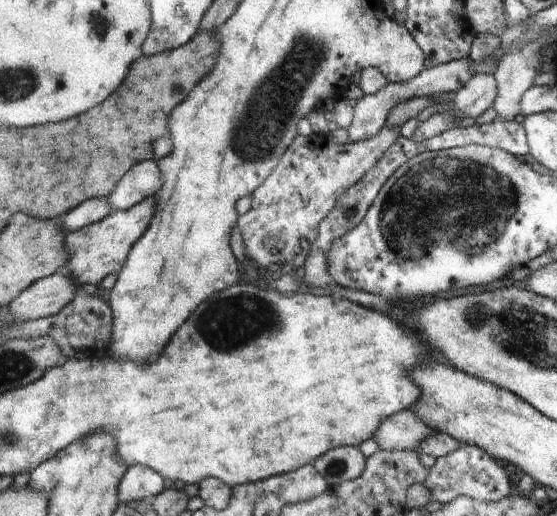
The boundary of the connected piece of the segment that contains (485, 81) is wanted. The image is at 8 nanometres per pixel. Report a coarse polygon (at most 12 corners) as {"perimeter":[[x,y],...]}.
{"perimeter":[[477,73],[456,93],[457,115],[477,118],[495,102],[495,76]]}

